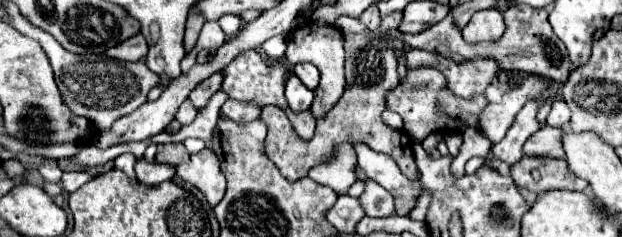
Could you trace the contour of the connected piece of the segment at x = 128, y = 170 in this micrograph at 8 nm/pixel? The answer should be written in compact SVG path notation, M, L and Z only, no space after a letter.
M122 154L122 156L114 158L112 162L114 162L114 168L120 168L134 182L134 178L136 178L136 174L134 174L134 164L136 164L134 154Z

